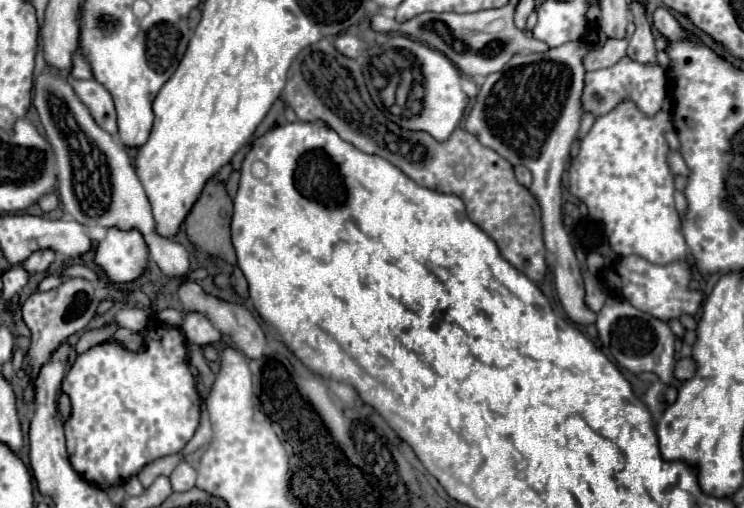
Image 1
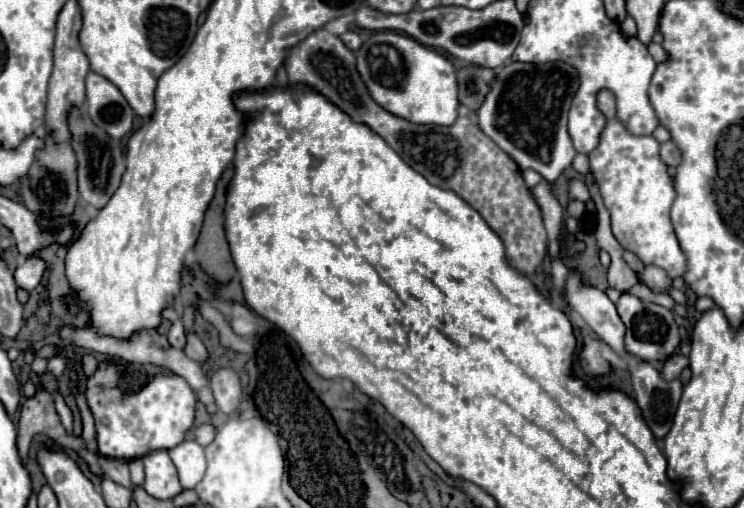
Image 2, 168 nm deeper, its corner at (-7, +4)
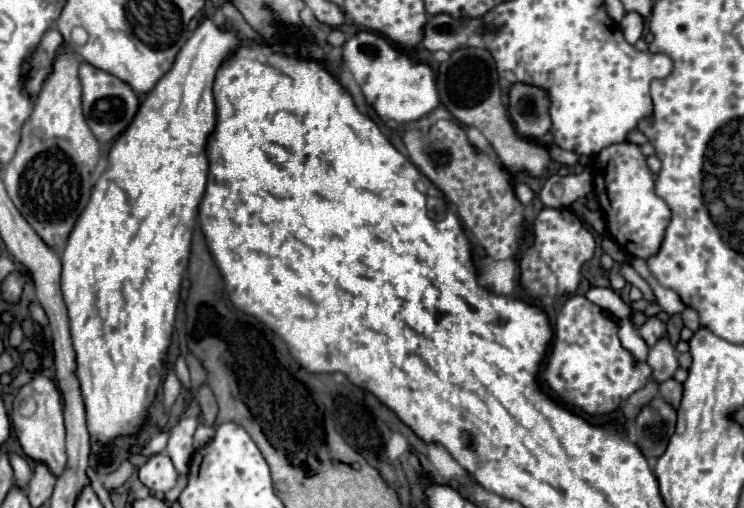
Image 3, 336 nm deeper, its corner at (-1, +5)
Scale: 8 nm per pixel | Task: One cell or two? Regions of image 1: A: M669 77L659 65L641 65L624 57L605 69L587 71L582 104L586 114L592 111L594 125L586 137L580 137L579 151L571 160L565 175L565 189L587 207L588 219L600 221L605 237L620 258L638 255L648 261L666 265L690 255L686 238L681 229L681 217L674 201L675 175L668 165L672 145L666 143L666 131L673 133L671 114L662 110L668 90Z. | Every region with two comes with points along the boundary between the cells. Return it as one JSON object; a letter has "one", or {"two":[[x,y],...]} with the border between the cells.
{"A":{"two":[[661,110],[648,115],[630,98],[622,98],[608,112],[593,117]]}}

